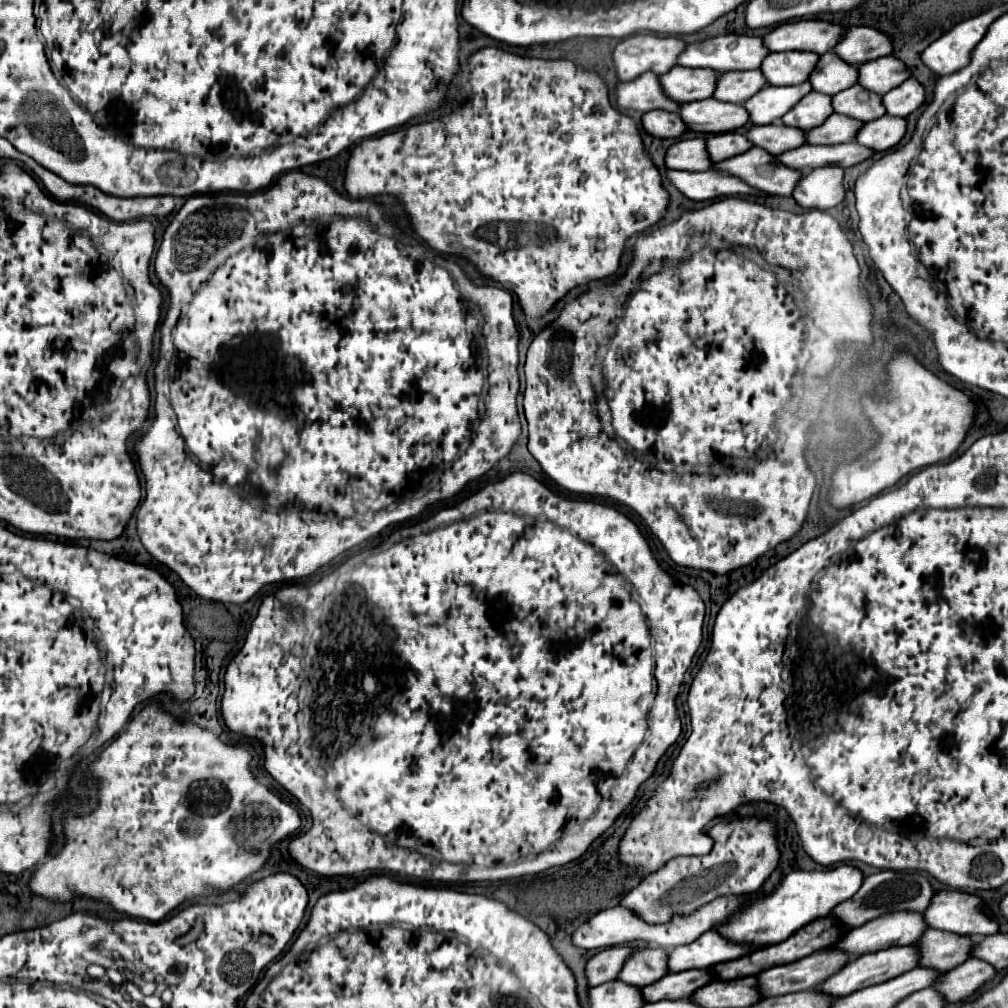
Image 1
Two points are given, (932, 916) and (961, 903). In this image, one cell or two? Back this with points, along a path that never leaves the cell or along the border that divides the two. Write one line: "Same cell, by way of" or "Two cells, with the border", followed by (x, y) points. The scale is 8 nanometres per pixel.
Same cell, by way of (950, 907)

